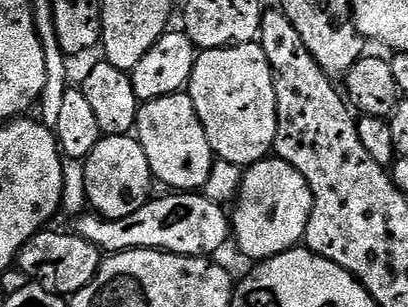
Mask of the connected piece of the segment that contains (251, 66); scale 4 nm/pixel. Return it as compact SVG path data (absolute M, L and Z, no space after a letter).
M258 41L202 51L196 57L191 80L185 90L193 100L193 108L197 108L197 120L201 120L201 128L205 128L211 152L218 161L246 168L274 151L277 136L277 92L273 92L273 72Z

